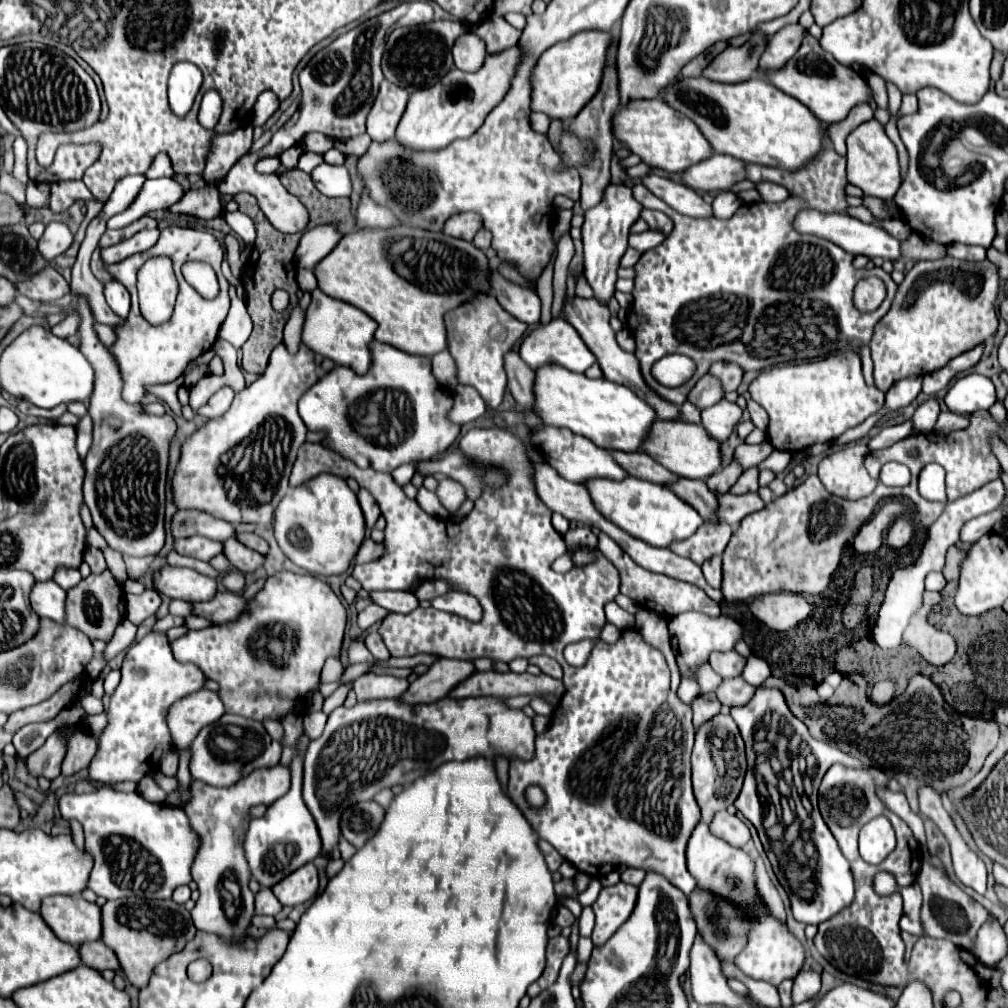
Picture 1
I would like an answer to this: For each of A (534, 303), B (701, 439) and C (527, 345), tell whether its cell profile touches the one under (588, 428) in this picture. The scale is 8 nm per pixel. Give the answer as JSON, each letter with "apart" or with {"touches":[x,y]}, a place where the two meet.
{"A":"apart","B":{"touches":[649,435]},"C":{"touches":[562,367]}}

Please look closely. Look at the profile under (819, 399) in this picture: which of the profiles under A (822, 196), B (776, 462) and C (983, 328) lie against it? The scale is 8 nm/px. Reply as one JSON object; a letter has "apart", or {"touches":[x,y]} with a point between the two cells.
{"A":{"touches":[807,361]},"B":{"touches":[783,450]},"C":{"touches":[879,389]}}

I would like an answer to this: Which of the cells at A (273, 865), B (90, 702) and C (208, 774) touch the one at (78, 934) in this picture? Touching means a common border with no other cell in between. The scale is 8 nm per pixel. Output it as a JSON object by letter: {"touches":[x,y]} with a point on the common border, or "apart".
{"A":"apart","B":"apart","C":"apart"}

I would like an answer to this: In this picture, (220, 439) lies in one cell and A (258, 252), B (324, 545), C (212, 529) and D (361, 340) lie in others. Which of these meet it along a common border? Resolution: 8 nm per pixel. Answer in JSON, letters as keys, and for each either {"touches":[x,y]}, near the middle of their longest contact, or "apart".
{"A":{"touches":[269,356]},"B":{"touches":[277,505]},"C":{"touches":[210,513]},"D":{"touches":[308,346]}}

